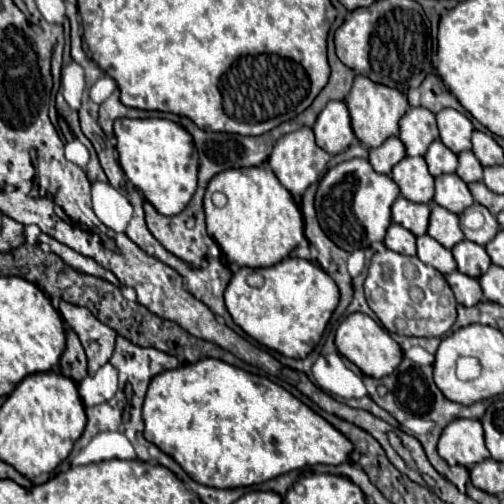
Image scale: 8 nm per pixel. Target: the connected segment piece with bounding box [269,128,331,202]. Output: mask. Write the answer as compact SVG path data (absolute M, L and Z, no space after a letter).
M299 128L299 130L289 132L277 140L277 144L269 156L269 166L275 172L275 176L279 178L279 182L291 192L295 202L301 202L301 196L307 190L307 186L311 186L313 182L319 180L319 176L325 174L329 160L331 160L331 156L315 144L313 130Z

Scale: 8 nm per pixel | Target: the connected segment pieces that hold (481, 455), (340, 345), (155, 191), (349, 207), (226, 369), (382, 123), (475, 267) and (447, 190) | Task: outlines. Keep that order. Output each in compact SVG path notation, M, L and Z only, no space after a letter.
M457 418L451 420L439 438L439 456L449 464L461 464L465 468L475 466L489 458L489 450L483 442L483 428L479 420Z
M361 312L349 314L339 324L337 334L335 334L335 344L337 344L337 350L341 356L349 358L353 364L357 364L361 368L363 374L373 376L373 378L383 378L385 374L391 374L403 358L399 344L389 336L389 332L383 326L379 326L373 318L369 318L367 314L361 314Z
M121 118L115 120L115 138L119 164L135 188L159 214L179 214L197 189L199 158L191 134L167 118Z
M363 158L345 160L327 170L315 194L315 210L325 234L343 250L353 252L383 240L391 224L391 206L399 196L399 186L385 174L379 174Z
M203 358L195 364L183 364L179 368L173 368L173 370L165 370L161 374L157 374L151 384L149 384L149 390L147 390L147 396L145 396L145 404L143 404L143 420L145 420L145 438L149 442L153 442L155 446L159 446L165 454L169 454L193 480L205 484L205 486L213 486L213 488L241 488L241 486L253 486L253 484L261 484L261 482L267 482L271 478L277 478L285 472L291 472L291 470L303 469L315 464L343 464L349 460L351 452L353 452L353 444L349 438L345 438L335 426L331 426L325 418L321 418L317 412L313 412L307 404L303 404L301 400L297 400L291 392L285 390L281 386L271 382L267 378L249 374L241 368L235 368L223 360L217 360L217 358Z
M355 76L353 88L351 88L349 96L345 98L345 102L347 102L349 114L351 114L353 132L365 148L381 146L387 138L397 136L399 134L399 120L409 110L409 102L399 90L393 90L393 88L381 86L377 82L371 82L365 76Z
M461 240L459 244L453 246L451 252L457 260L457 270L471 278L479 278L491 266L491 258L485 252L485 248L471 240Z
M441 174L435 178L435 198L439 206L461 214L467 206L473 204L473 196L467 184L457 178L457 174Z

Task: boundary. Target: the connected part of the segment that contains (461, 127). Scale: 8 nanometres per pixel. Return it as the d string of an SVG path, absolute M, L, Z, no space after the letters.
M445 108L445 110L437 112L437 126L439 126L441 142L455 154L471 148L473 124L465 114L461 114L453 108Z

